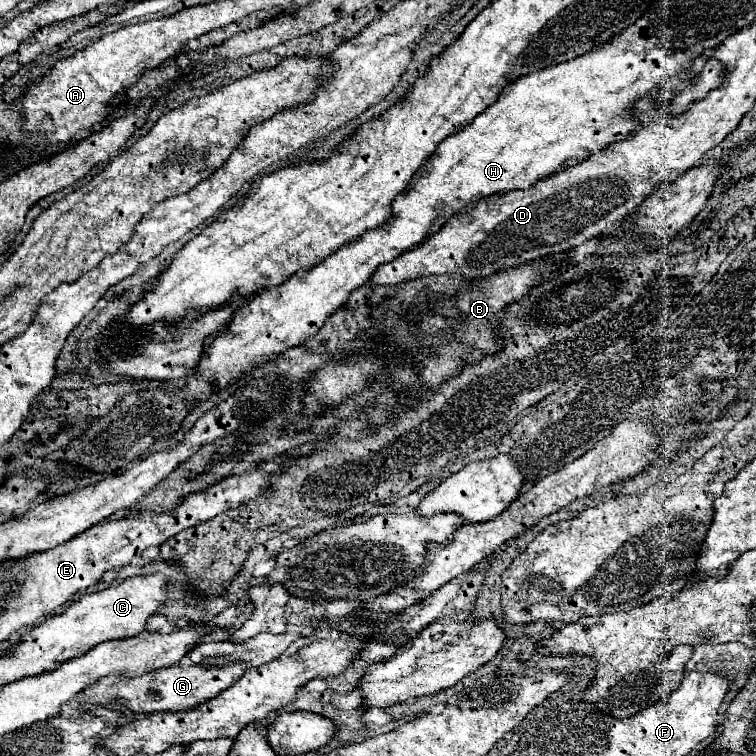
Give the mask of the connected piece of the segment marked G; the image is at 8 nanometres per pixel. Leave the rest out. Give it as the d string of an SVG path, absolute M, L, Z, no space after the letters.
M228 664L228 668L204 668L204 666L170 666L154 672L146 672L136 678L120 678L120 676L106 676L96 680L88 686L82 696L80 712L90 710L92 706L106 704L106 694L112 702L128 708L136 714L150 714L150 712L186 712L194 710L206 700L218 696L224 688L236 682L246 670L246 664Z

